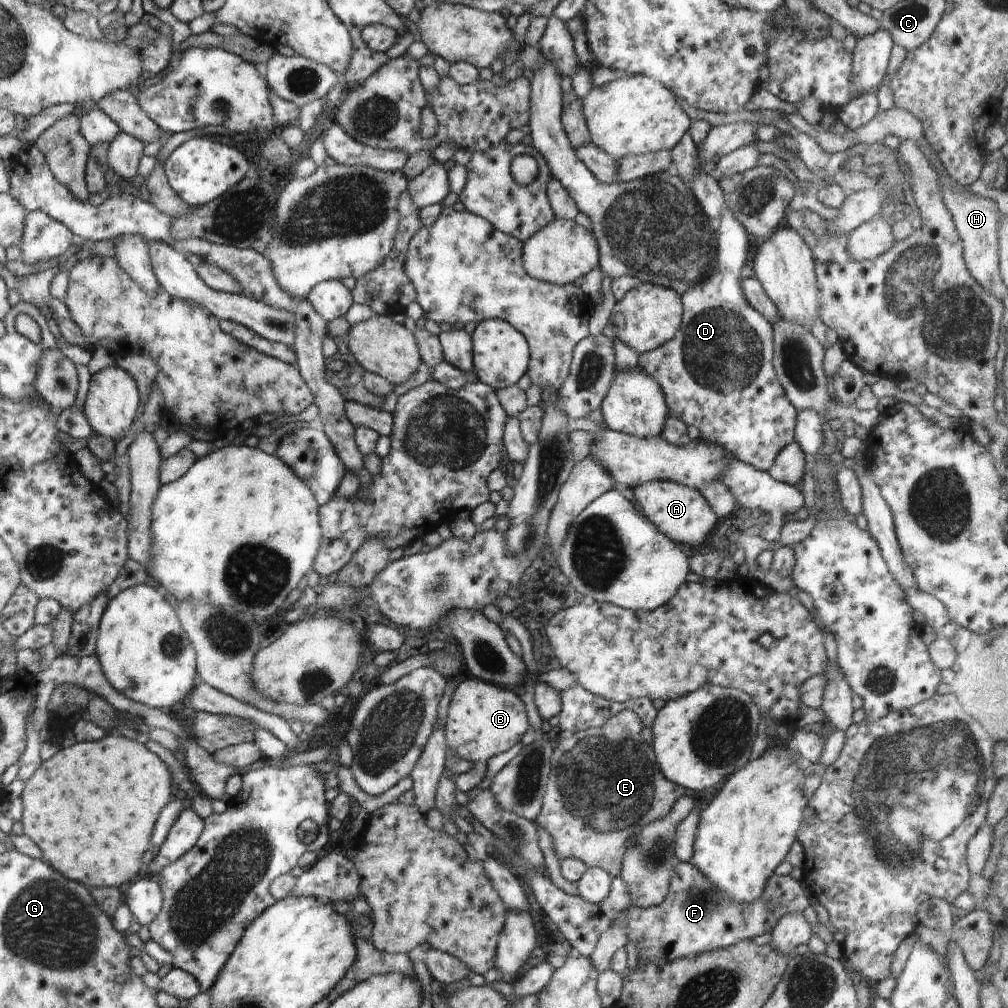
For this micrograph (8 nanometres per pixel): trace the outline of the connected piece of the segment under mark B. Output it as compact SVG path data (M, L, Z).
M474 678L460 682L450 700L443 728L448 748L475 765L485 765L489 758L506 752L520 742L529 724L524 703L518 693Z

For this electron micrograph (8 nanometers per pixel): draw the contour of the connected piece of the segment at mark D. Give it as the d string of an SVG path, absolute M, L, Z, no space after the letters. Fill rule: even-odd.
M721 210L718 220L720 227L714 230L718 242L715 269L712 274L706 274L702 284L692 286L681 296L684 312L674 338L653 351L639 355L637 368L661 388L672 415L683 420L687 426L696 426L708 443L723 447L738 460L751 464L759 471L769 472L778 453L795 440L793 432L797 410L785 397L783 386L777 381L772 364L771 322L748 304L740 286L741 270L748 262L746 254L750 236L729 210Z

